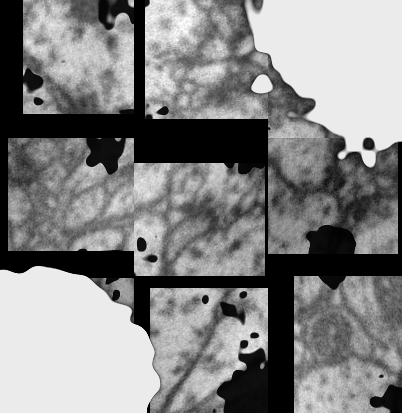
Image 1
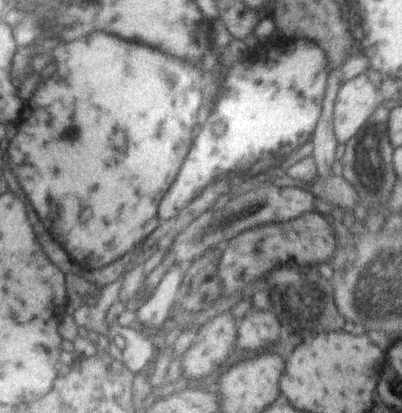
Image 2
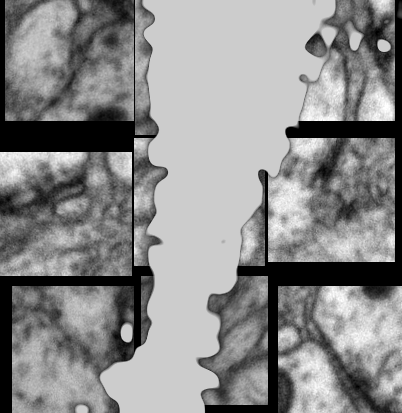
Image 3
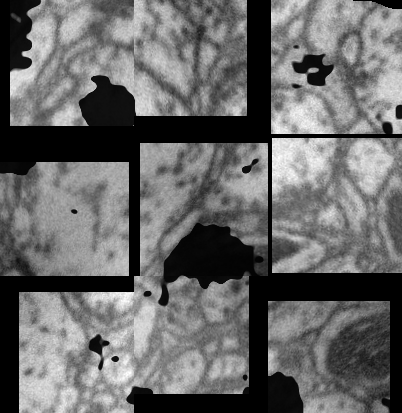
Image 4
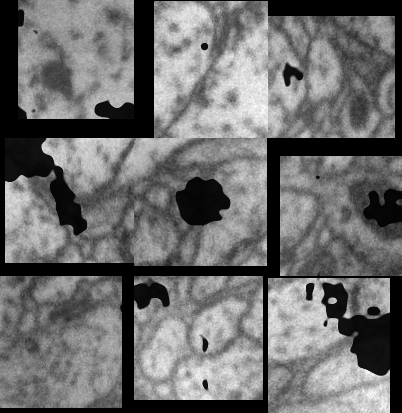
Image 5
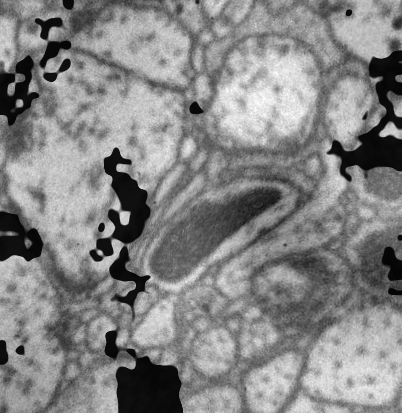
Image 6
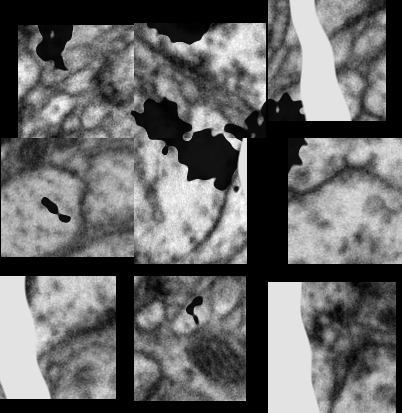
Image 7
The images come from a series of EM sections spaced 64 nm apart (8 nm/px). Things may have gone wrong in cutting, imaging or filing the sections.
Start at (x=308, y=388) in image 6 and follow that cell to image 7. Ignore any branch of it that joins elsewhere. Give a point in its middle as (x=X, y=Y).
(x=27, y=219)

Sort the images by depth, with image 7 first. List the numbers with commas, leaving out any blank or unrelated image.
7, 5, 1, 3, 2, 4, 6

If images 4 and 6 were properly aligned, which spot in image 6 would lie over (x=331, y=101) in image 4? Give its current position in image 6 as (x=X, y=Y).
(x=306, y=36)

